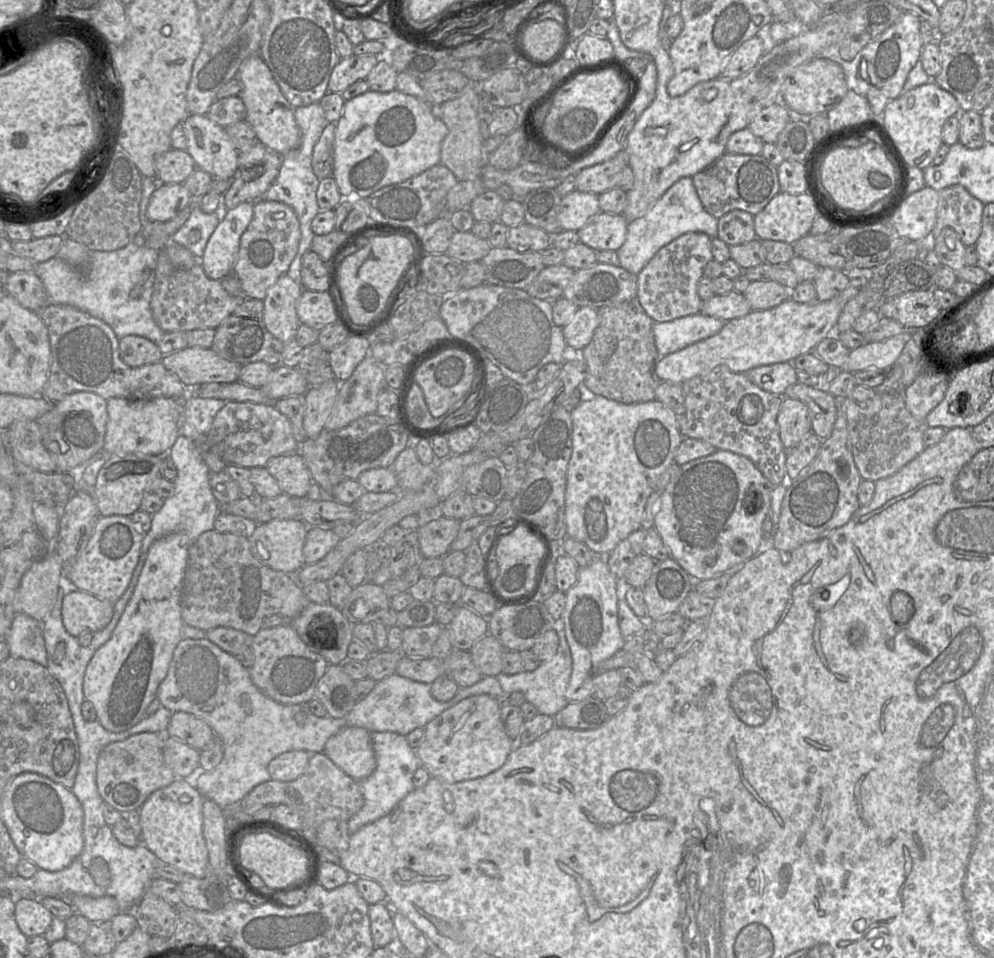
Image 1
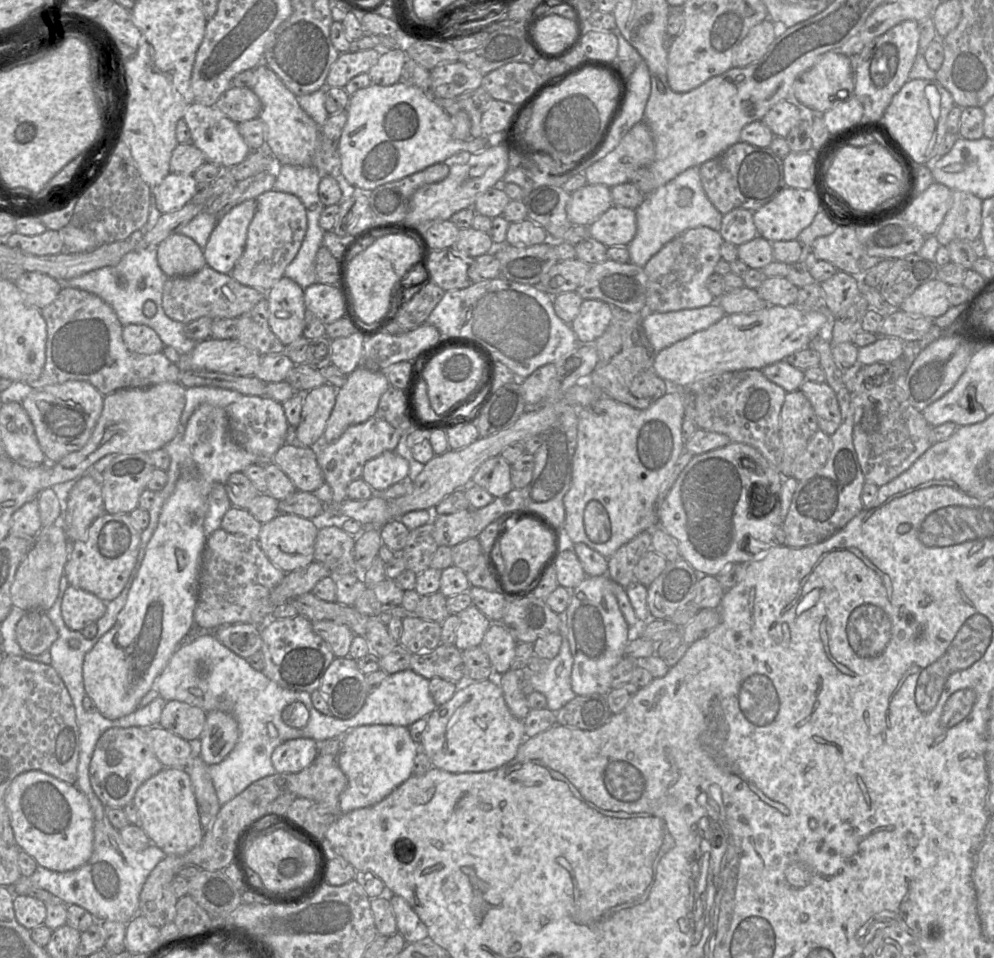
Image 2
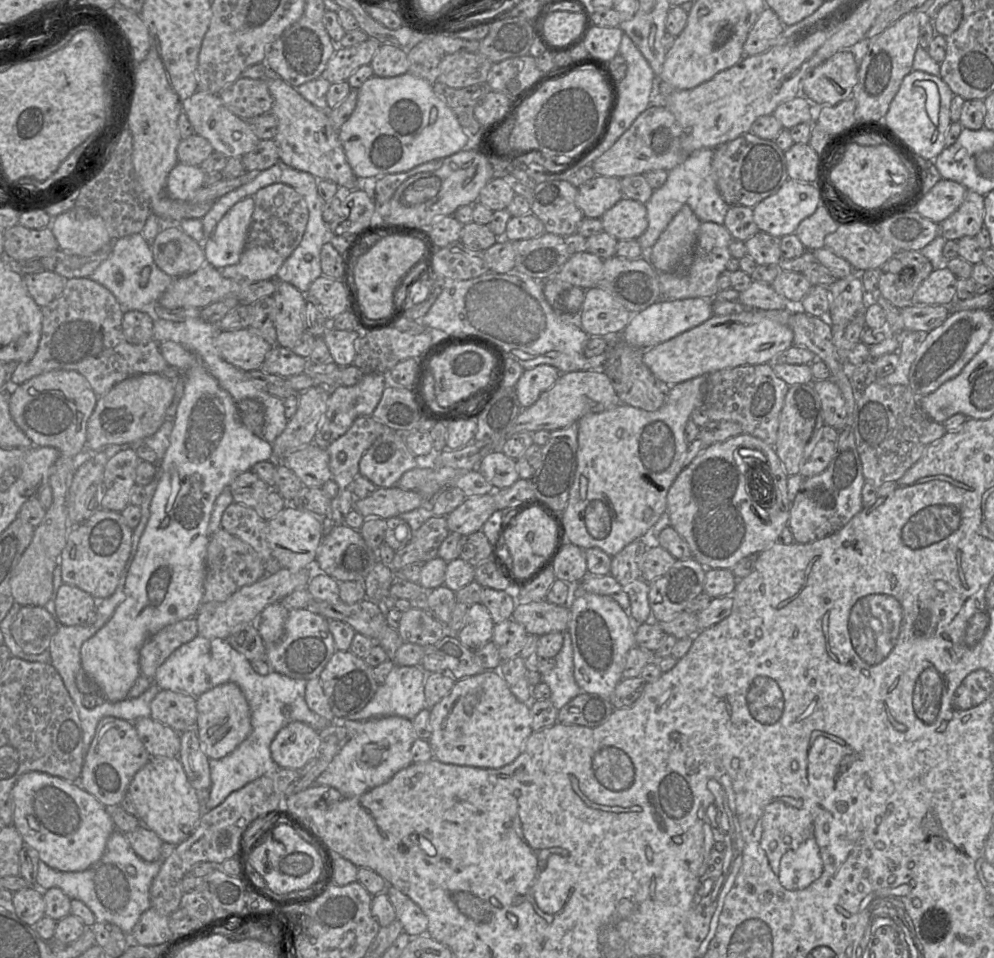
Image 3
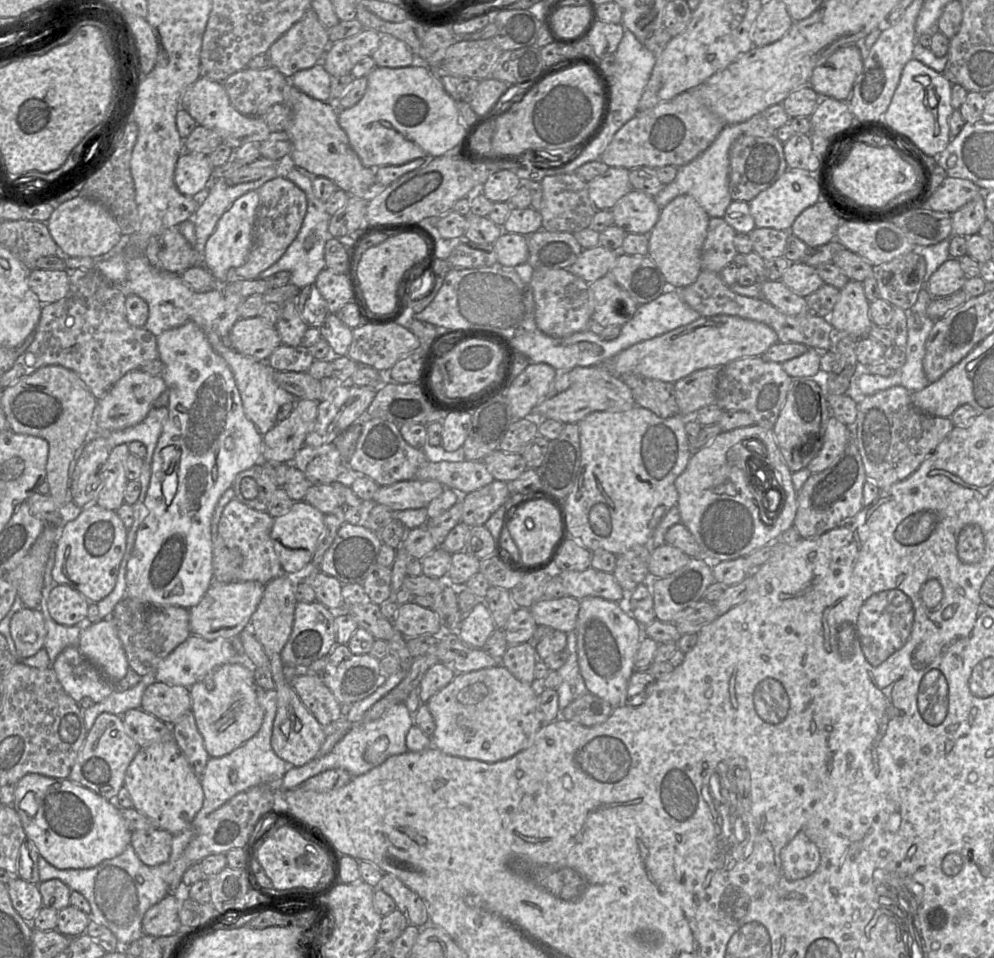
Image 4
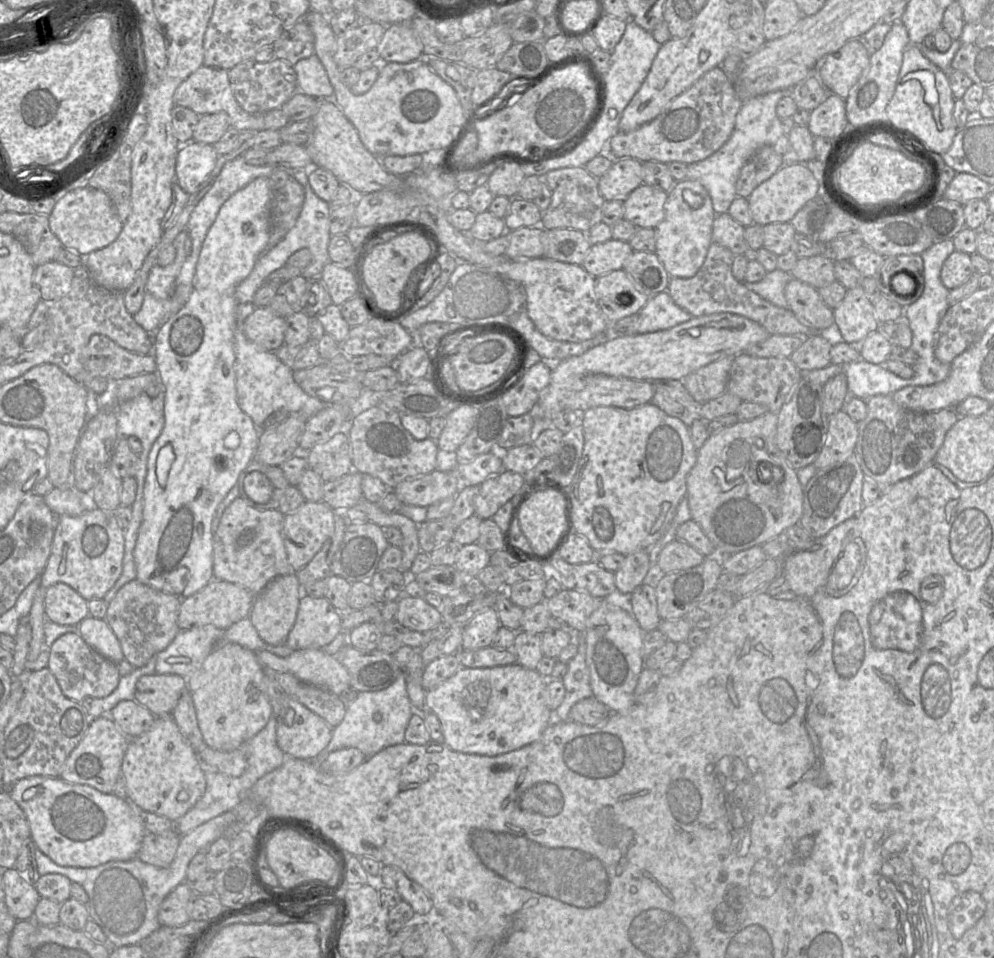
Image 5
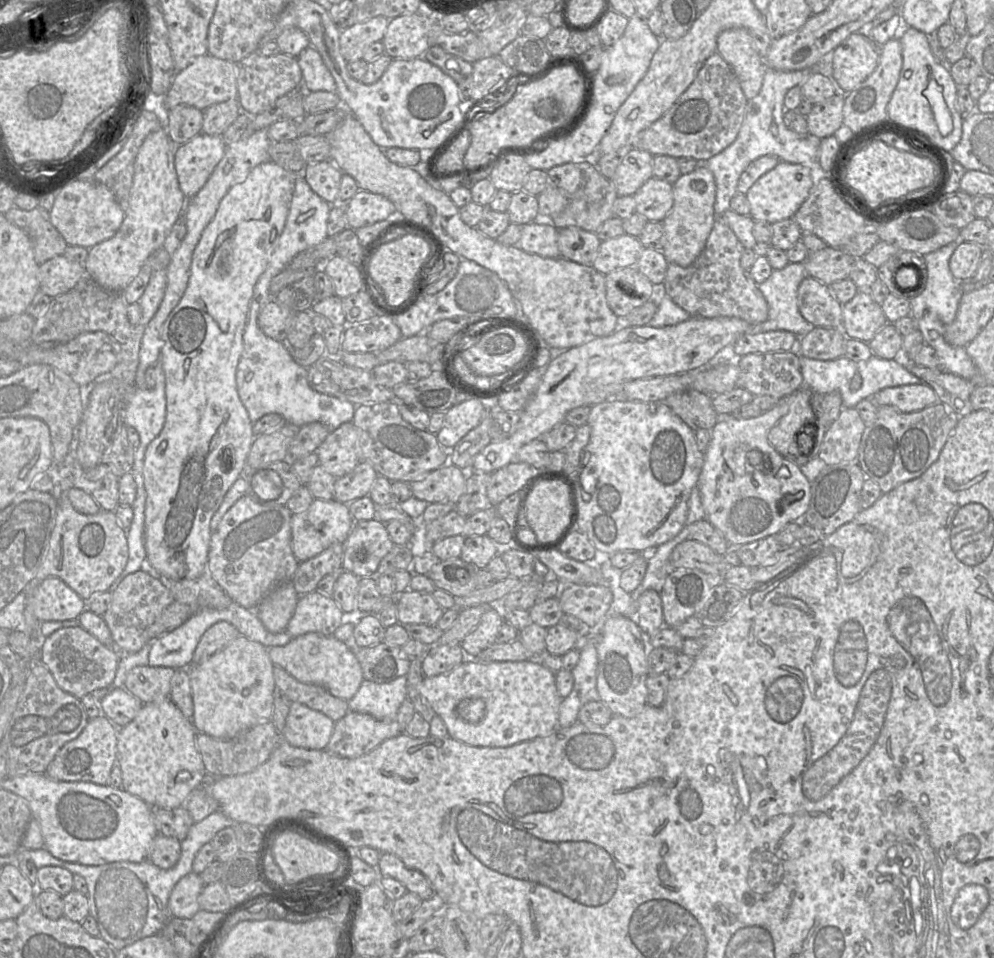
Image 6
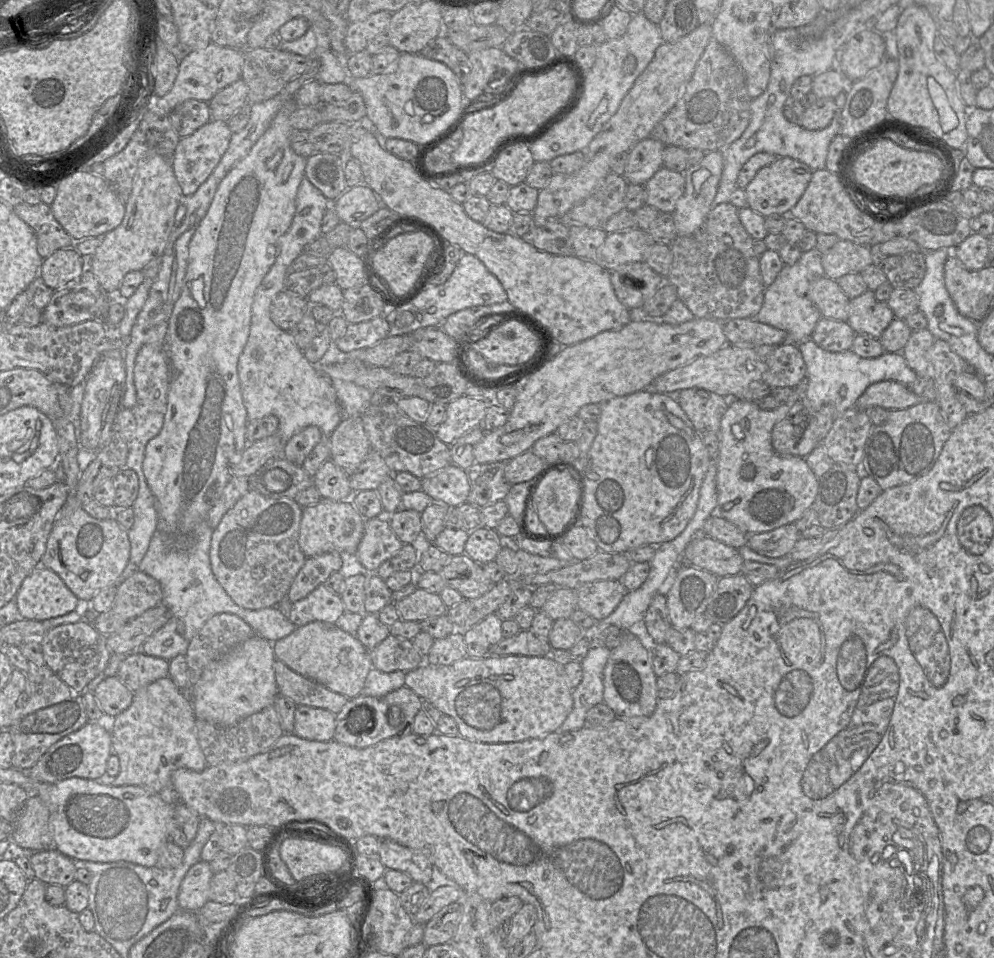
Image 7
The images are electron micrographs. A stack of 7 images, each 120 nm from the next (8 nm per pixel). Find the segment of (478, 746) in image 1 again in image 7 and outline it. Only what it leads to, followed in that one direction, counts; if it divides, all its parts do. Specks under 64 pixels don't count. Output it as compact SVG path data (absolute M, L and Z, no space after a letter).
M468 656L450 665L423 663L405 675L405 686L422 700L433 704L443 715L452 717L461 737L481 743L519 742L540 738L559 729L573 708L570 681L561 665L548 656Z

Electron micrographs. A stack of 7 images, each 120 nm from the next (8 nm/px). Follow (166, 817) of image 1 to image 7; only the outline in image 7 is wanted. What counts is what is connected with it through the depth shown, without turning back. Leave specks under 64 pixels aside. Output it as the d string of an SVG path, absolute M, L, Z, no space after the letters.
M169 676L154 681L133 693L131 705L112 719L112 750L119 758L120 771L111 785L140 786L159 794L164 788L171 786L173 771L179 768L203 771L208 765L196 736L196 718L189 695L181 691Z

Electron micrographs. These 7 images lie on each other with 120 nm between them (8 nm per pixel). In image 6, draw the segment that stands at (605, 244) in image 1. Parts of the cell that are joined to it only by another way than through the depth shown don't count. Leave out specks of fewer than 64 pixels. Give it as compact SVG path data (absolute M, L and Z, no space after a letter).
M651 177L633 195L636 201L636 212L643 214L649 221L663 221L674 204L673 184Z

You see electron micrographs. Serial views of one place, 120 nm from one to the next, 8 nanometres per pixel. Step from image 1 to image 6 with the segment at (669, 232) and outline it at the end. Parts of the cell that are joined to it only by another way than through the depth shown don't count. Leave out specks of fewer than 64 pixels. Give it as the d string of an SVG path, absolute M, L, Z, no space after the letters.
M770 67L766 68L762 87L759 93L752 99L747 101L746 111L743 118L742 125L738 132L736 139L725 149L718 154L712 156L706 161L699 161L703 163L714 175L716 182L716 195L714 202L714 211L716 216L722 216L727 210L730 209L730 201L732 197L738 193L737 184L738 180L746 169L746 167L756 160L757 158L765 155L771 155L777 157L780 161L801 164L806 166L814 166L816 171L816 162L818 160L819 147L821 138L813 136L811 134L800 135L786 126L783 122L783 114L786 110L784 107L784 98L788 90L792 87L801 86L812 75L815 68L806 68L802 70L782 71L776 70Z

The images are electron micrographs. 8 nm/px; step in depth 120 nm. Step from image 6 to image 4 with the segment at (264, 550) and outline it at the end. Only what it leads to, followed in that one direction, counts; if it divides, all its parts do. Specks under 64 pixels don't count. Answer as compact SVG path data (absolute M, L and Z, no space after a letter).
M233 498L224 507L218 523L218 535L226 546L237 549L242 554L243 562L239 569L239 581L256 581L266 585L283 573L271 539L273 522L274 518L268 512L252 509L237 498Z

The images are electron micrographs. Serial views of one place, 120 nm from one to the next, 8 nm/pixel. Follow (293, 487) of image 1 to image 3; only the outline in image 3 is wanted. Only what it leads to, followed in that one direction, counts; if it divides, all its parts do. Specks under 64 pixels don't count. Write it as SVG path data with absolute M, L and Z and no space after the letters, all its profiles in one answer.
M311 443L289 452L282 463L290 468L305 487L322 487L332 478L326 449Z

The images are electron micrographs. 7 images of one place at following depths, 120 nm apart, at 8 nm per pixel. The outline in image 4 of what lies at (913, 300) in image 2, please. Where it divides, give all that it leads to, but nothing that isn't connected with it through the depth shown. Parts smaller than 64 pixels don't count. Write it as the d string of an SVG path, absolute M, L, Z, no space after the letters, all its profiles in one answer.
M950 257L930 276L927 291L931 298L948 296L961 290L966 279L959 261Z

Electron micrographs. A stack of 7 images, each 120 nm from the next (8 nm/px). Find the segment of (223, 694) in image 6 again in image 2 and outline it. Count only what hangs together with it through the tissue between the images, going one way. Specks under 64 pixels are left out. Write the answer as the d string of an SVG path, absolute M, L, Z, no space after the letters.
M210 711L206 714L206 722L196 745L198 753L208 765L222 762L239 738L238 723L235 718L223 711Z

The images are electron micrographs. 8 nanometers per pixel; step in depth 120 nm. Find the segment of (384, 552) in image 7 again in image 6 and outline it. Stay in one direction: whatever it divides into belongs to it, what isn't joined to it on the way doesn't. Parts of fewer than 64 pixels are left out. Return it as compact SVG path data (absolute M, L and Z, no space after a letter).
M379 519L355 521L343 543L342 570L359 578L376 577L380 562L394 545Z

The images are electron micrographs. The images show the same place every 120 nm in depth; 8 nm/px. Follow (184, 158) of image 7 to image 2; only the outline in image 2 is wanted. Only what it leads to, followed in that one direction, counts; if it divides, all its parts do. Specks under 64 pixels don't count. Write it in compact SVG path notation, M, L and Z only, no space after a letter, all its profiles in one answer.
M169 173L157 187L152 187L158 210L164 214L191 202L198 183L193 175Z

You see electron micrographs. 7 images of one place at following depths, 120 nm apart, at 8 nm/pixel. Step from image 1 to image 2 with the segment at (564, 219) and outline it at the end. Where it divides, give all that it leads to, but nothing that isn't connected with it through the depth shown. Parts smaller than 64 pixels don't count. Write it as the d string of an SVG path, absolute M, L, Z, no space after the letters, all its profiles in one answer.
M586 184L571 193L566 206L572 225L590 226L613 205L611 188L603 184Z

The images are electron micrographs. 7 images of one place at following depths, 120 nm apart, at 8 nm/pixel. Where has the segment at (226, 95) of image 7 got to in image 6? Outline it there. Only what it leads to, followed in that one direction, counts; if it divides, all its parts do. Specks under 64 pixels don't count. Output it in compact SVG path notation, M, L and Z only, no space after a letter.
M237 98L213 104L203 111L201 132L222 135L241 112Z

